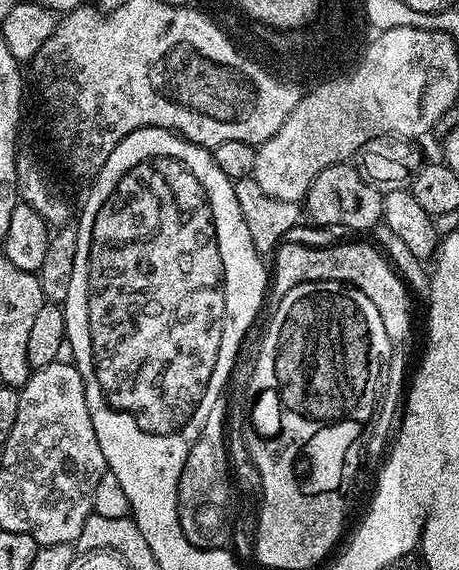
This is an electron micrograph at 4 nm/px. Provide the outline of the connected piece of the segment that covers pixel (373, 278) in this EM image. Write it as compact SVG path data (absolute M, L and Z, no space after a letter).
M284 240L273 254L275 269L273 265L273 272L269 277L269 293L272 298L283 297L290 289L306 281L342 281L345 285L352 285L354 289L360 289L362 285L399 285L404 281L391 261L374 244L363 246L359 241L347 241L344 245L302 245L299 241L291 240Z

